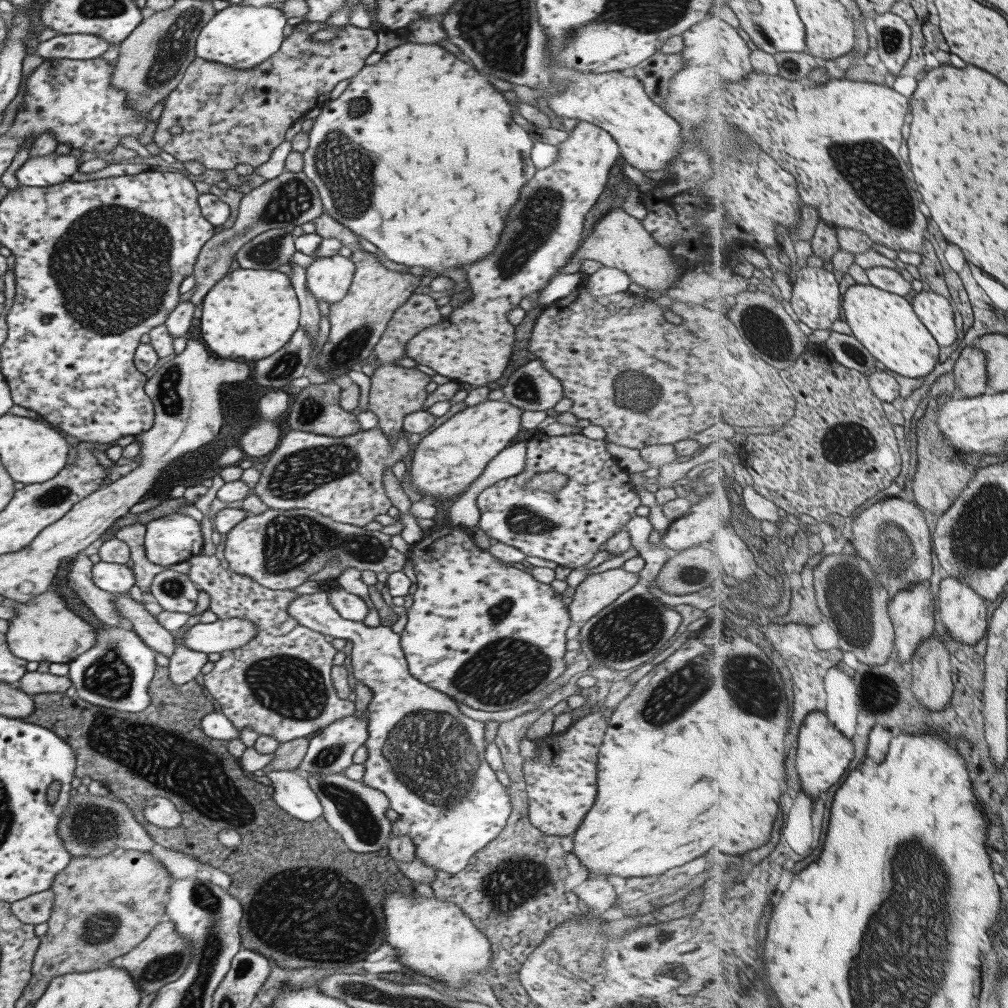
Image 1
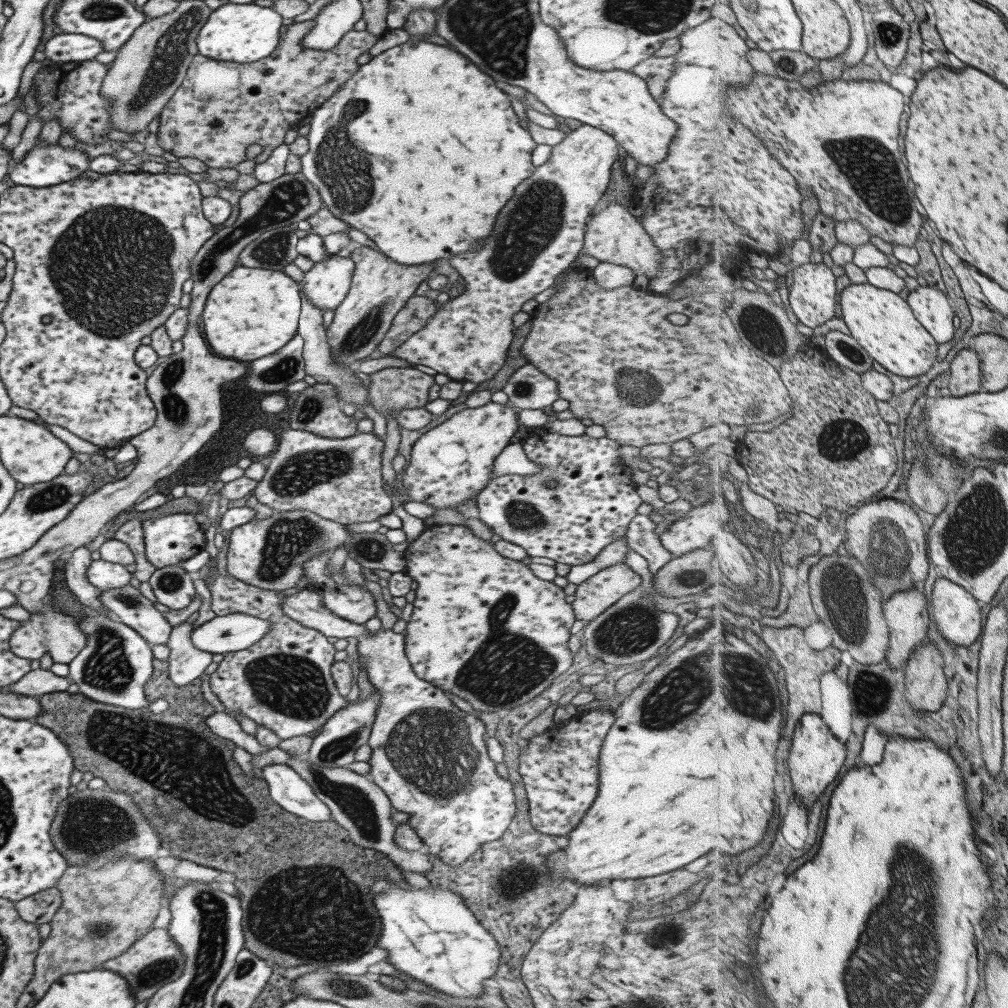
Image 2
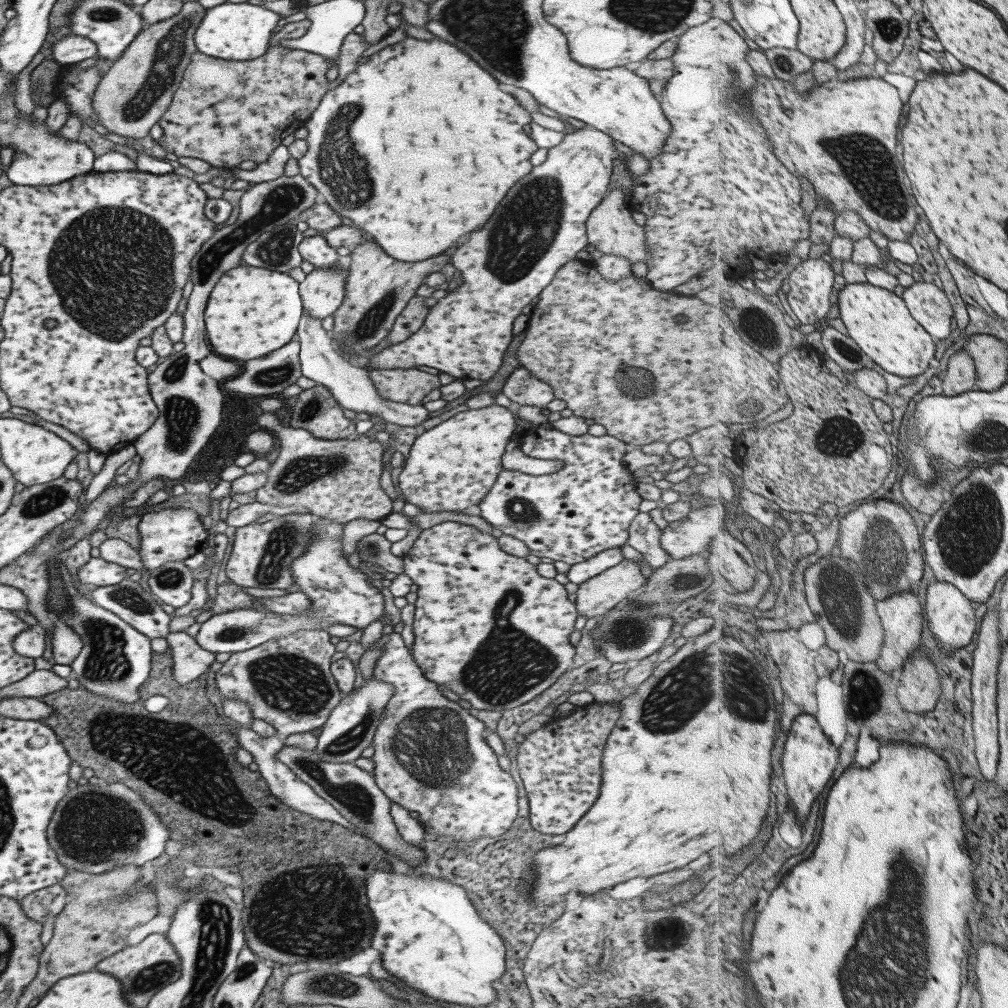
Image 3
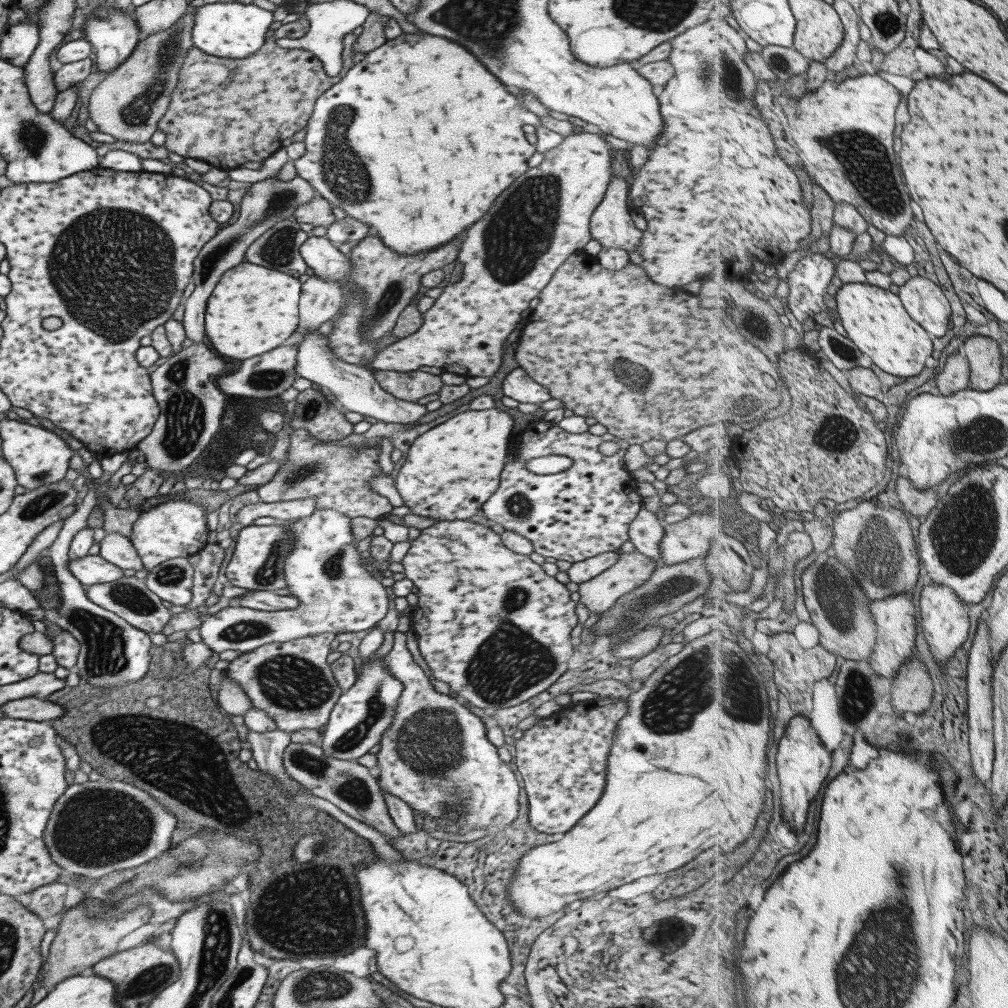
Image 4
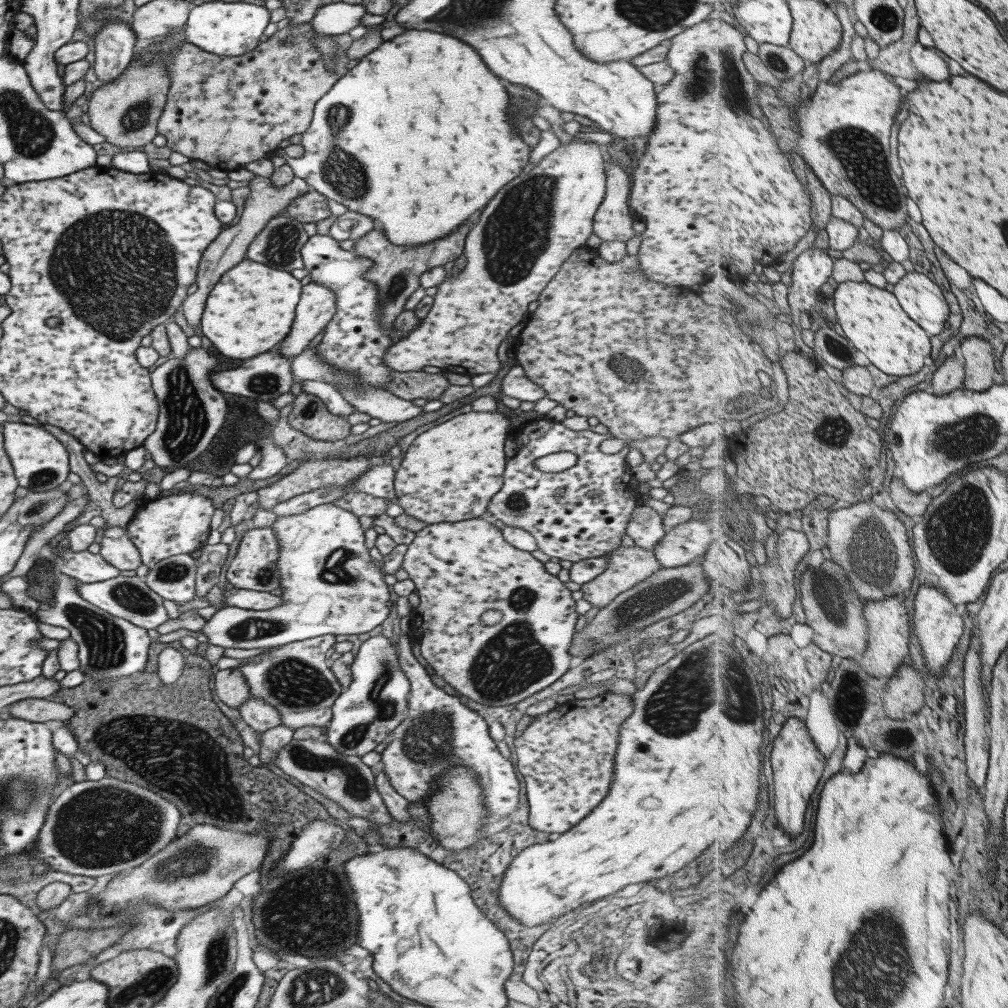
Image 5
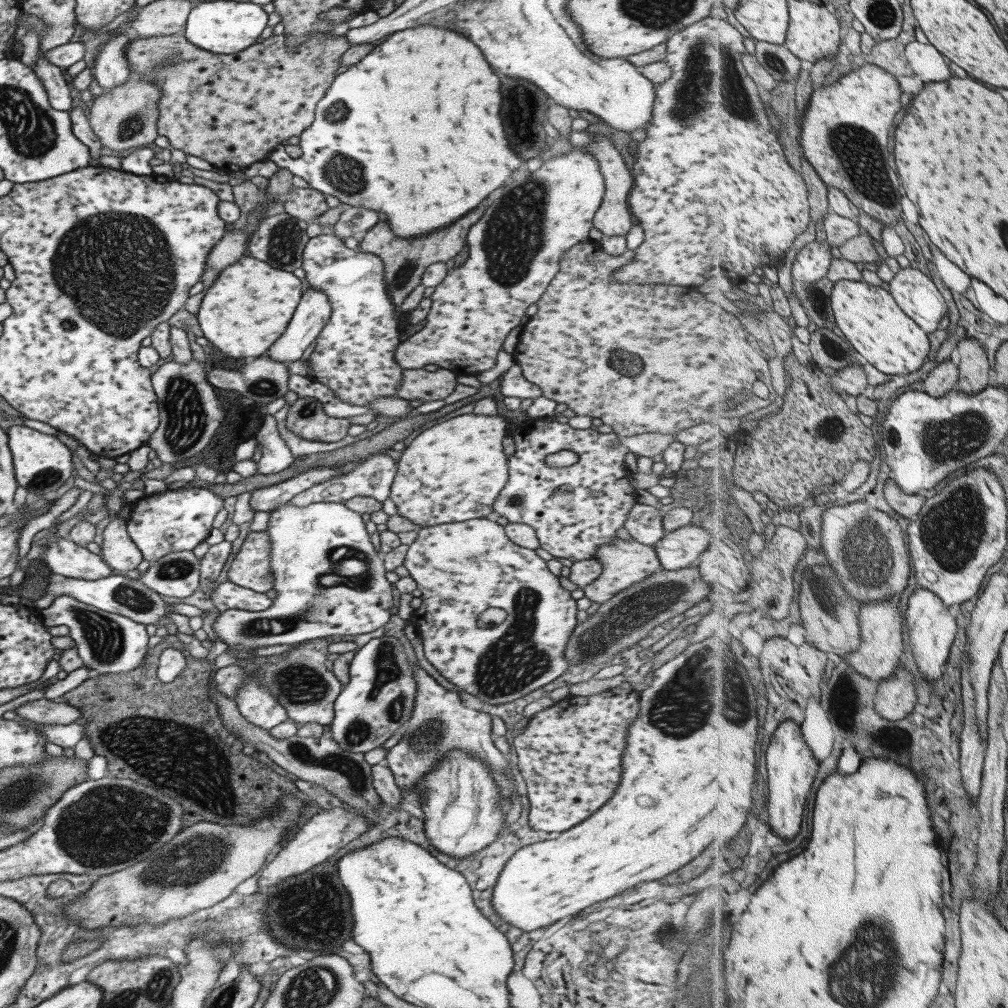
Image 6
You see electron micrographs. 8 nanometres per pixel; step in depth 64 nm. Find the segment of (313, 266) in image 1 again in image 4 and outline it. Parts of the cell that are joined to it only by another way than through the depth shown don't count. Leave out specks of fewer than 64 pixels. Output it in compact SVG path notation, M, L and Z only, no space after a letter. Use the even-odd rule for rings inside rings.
M309 276L303 284L300 284L301 294L298 298L299 324L294 330L291 340L295 348L300 340L311 331L318 328L341 309L344 294L337 282L325 282L317 276Z

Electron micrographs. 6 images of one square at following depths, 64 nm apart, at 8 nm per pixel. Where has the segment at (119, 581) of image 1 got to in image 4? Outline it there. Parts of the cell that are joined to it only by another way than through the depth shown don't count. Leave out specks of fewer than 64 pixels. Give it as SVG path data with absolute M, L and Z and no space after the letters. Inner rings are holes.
M89 556L68 560L66 567L83 587L93 584L113 582L123 576L123 571L99 556Z

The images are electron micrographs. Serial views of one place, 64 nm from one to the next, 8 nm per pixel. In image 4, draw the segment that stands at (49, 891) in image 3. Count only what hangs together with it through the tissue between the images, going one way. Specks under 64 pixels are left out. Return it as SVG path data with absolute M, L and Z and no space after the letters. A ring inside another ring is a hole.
M57 881L40 886L29 893L26 909L40 919L55 915L64 910L63 899L66 890L67 885Z

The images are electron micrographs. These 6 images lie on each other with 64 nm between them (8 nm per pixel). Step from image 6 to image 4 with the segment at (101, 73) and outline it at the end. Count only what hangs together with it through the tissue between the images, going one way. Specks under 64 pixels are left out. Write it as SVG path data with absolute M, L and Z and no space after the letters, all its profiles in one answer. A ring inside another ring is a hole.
M107 6L93 8L83 24L83 35L95 54L95 70L102 73L121 66L139 40L133 15Z

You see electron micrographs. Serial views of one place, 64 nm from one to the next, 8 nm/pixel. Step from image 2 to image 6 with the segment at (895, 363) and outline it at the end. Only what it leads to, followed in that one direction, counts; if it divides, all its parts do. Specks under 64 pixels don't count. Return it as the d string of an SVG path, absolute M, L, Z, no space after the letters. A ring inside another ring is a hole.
M841 280L834 284L830 304L836 324L845 338L881 372L911 374L925 364L925 358L931 352L928 332L900 307L885 288L865 281Z

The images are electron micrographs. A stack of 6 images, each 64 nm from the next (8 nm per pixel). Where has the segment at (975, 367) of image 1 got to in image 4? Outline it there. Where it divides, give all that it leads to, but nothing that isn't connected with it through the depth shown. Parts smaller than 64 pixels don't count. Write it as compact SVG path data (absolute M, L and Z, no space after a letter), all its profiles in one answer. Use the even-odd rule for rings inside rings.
M953 353L947 357L942 371L934 376L940 394L951 395L969 389L972 375L970 366L970 360L961 354Z

